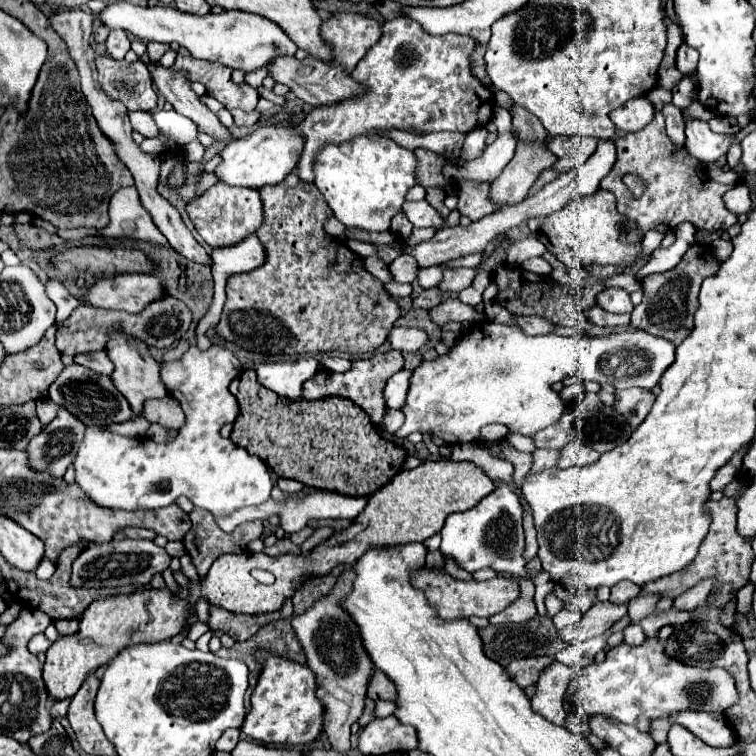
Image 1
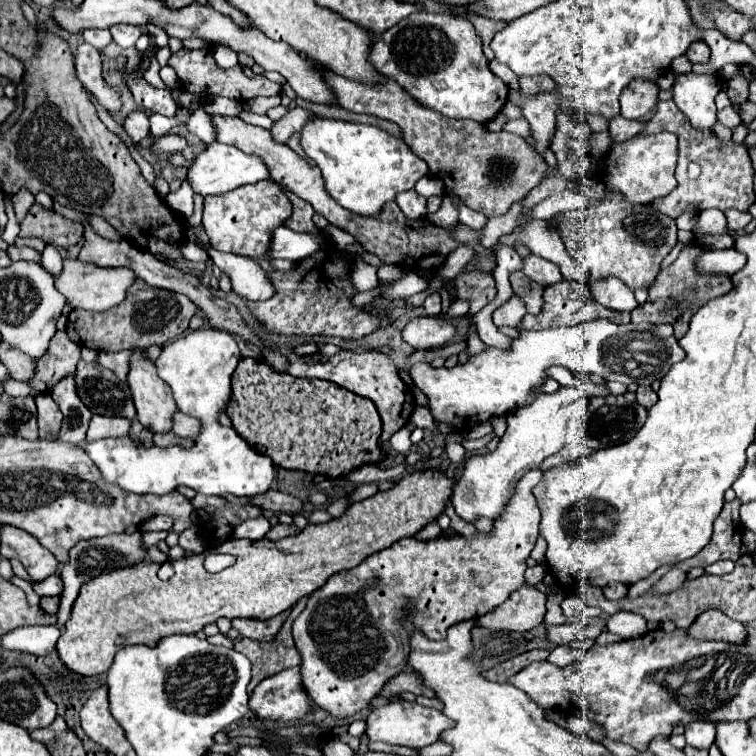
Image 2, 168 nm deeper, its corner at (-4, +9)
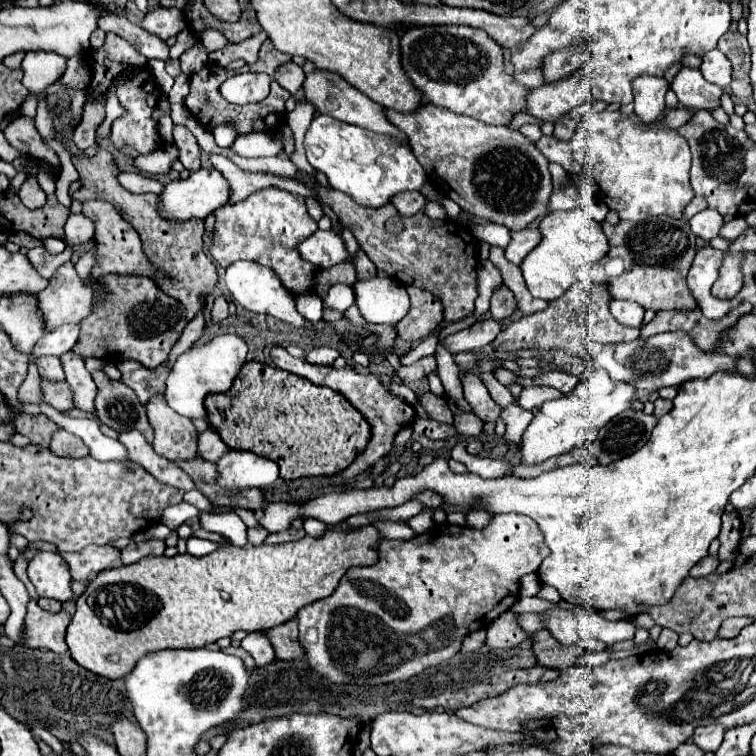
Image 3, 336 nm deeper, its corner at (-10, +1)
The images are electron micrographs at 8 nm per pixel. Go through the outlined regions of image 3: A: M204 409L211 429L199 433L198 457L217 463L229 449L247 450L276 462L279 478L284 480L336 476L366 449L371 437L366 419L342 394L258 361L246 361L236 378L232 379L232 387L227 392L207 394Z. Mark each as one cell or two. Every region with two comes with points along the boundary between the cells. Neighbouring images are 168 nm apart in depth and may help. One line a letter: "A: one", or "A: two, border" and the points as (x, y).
A: two, border (211, 429), (219, 435), (229, 448)

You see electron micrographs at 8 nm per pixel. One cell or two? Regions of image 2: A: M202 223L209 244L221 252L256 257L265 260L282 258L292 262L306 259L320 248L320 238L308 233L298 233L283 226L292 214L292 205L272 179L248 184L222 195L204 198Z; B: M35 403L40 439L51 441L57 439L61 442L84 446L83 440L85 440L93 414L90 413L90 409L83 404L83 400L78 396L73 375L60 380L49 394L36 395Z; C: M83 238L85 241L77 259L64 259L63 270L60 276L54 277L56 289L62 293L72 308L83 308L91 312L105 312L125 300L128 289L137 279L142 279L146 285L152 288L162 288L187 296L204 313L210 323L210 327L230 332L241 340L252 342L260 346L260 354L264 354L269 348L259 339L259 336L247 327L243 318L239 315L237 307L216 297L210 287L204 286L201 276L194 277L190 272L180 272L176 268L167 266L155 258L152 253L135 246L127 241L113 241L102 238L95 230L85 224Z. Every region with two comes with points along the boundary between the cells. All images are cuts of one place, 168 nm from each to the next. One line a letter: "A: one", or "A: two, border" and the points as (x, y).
A: two, border (282, 225), (279, 225), (270, 235), (266, 255), (269, 259)
B: two, border (49, 393), (62, 415), (60, 427), (56, 435), (57, 438)
C: two, border (77, 259), (100, 266), (128, 267), (137, 278)

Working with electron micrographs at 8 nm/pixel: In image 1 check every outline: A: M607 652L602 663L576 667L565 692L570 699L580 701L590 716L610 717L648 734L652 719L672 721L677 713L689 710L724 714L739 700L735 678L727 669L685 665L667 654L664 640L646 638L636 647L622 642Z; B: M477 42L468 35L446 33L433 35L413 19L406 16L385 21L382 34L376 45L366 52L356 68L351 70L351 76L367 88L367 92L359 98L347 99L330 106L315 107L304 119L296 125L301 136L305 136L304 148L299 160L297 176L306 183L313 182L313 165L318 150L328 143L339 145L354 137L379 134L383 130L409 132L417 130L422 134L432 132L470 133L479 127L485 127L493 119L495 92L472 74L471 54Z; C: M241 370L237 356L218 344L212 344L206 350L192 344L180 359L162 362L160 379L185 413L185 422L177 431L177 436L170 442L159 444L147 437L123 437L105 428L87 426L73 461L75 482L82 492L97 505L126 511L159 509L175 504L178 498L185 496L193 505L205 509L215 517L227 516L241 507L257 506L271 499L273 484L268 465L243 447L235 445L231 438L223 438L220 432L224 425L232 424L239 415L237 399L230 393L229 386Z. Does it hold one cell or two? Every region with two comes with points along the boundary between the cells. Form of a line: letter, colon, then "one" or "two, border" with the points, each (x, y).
A: one
B: one
C: one

